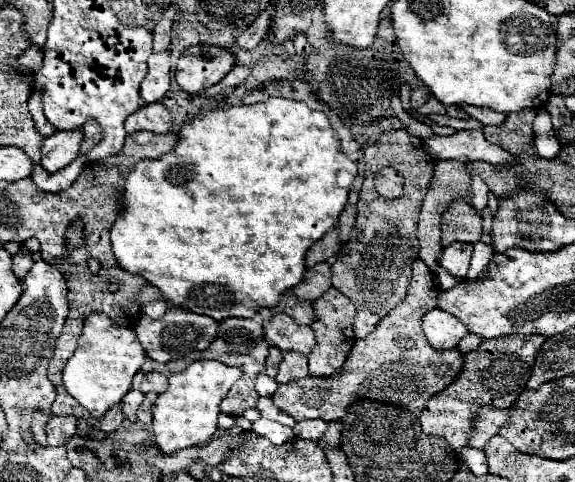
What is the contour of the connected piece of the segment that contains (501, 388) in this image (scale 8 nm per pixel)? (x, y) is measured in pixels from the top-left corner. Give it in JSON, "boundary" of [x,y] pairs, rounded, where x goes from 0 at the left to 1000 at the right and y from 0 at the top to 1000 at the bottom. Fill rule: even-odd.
{"boundary":[[[880,695],[870,703],[838,707],[828,728],[807,737],[807,766],[800,770],[797,786],[772,811],[748,824],[737,840],[730,861],[734,894],[741,902],[772,907],[786,932],[810,927],[824,886],[824,861],[838,840],[880,849],[897,832],[904,811],[915,807],[932,732],[943,712],[943,695]]]}

